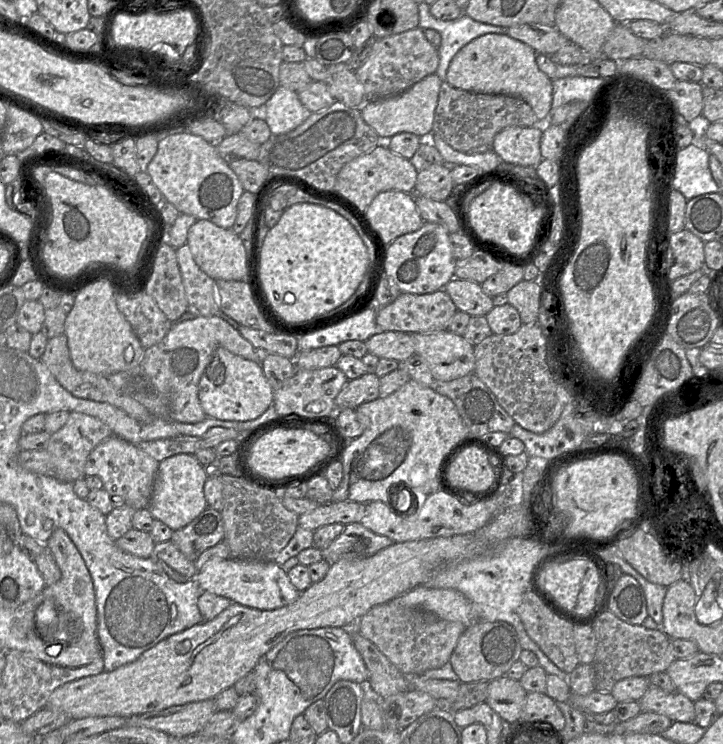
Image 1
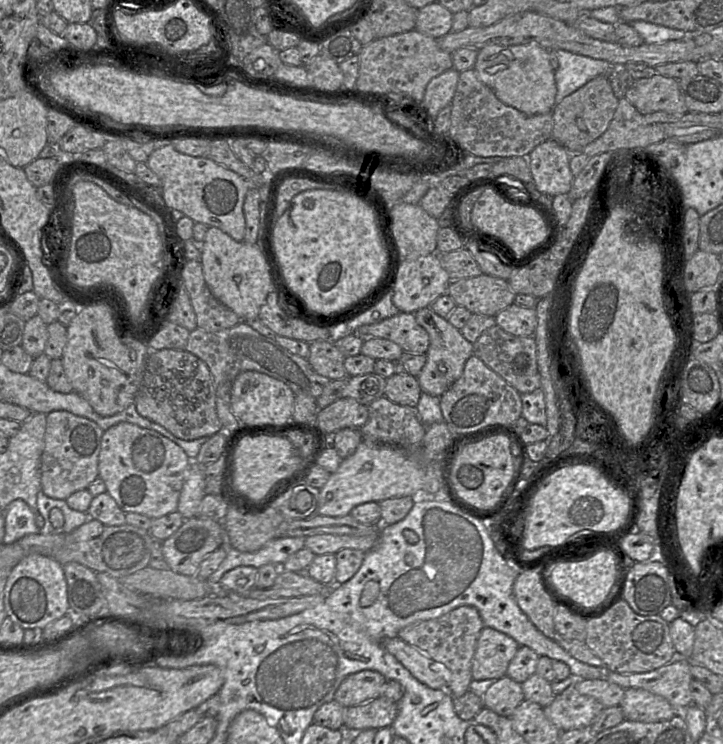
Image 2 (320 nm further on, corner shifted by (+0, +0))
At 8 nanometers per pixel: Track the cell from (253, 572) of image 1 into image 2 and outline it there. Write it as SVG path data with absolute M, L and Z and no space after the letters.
M399 637L384 639L383 646L421 683L432 689L447 689L451 672L444 664Z

